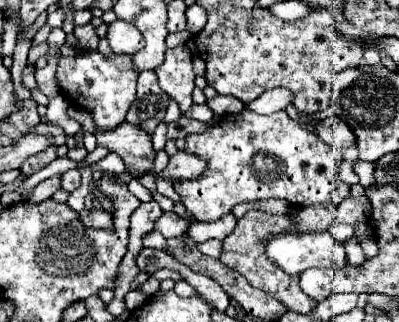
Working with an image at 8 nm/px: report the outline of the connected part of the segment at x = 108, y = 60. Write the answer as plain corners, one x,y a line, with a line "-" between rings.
82,51
78,55
60,57
56,69
56,81
64,99
70,105
88,111
96,127
102,129
114,129
124,121
126,111
136,95
136,77
138,71
134,69
130,55
120,53
112,53
110,57
106,57
100,51

